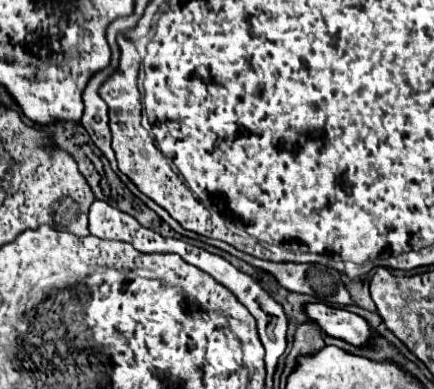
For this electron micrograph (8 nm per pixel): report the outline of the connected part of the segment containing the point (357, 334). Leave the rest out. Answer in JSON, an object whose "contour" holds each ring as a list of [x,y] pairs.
{"contour":[[[309,303],[307,315],[319,323],[319,327],[337,339],[347,341],[353,347],[371,347],[371,327],[367,321],[345,309],[335,309],[325,303]]]}

